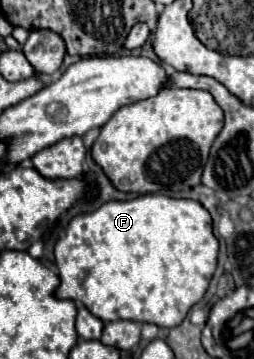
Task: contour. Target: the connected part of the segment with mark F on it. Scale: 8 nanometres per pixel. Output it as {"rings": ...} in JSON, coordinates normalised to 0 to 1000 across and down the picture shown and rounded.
{"rings":[[[555,543],[516,560],[421,560],[390,582],[295,599],[256,649],[217,677],[217,738],[232,749],[232,799],[217,827],[319,838],[398,894],[516,889],[610,900],[618,911],[697,911],[752,850],[799,833],[854,744],[862,671],[839,655],[831,599],[752,554],[681,554],[650,543]]]}

